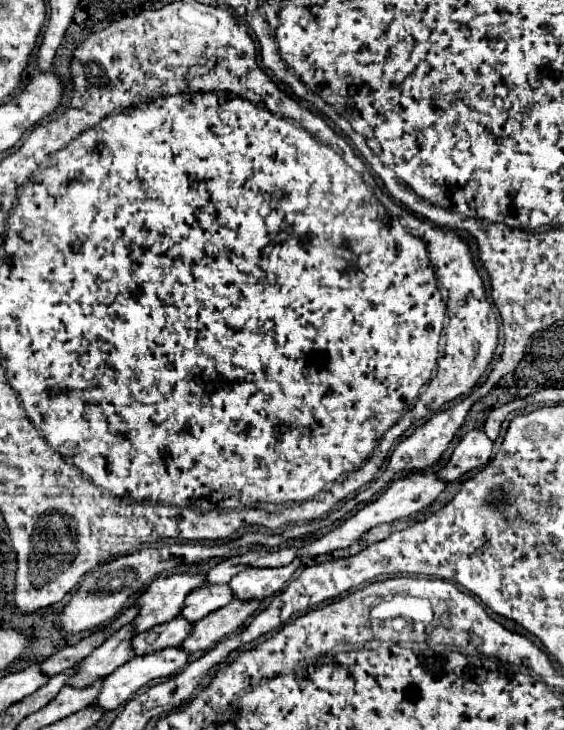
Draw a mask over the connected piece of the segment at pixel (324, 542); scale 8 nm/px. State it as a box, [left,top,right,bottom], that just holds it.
[298,472,444,558]

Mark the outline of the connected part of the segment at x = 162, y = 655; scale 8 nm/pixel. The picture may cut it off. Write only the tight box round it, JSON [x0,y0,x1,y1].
[92,648,188,712]

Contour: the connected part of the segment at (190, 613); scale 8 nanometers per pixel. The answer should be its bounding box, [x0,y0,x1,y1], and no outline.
[180,584,232,622]

